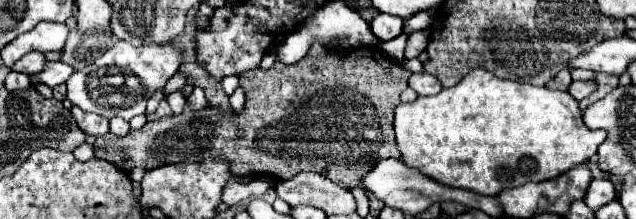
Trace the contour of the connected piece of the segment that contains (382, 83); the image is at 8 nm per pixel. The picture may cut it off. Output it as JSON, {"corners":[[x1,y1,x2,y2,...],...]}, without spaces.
{"corners":[[313,46,309,50,309,54,299,60,297,64,293,66,285,66,281,64,279,60,269,68,269,70,253,70,253,72,243,72,239,78,241,78,241,86,245,86,247,90,247,104,245,104,245,110,241,114,227,114,223,112,221,108,211,108,207,106,205,110,199,110,199,112,193,112,191,108,185,108,179,116,169,116,169,118,161,118,161,120,151,120,147,122,143,128,139,130,131,130,125,138,119,138,115,134,105,134,105,136,99,136,95,140,95,158,99,160,107,160,111,162,113,166,129,172,133,168,143,168,143,170,153,170,153,168,159,168,159,166,165,166,165,164,173,164,173,162,181,162,177,160,179,156,189,156,189,162,197,162,197,160,203,160,203,158,209,158,209,156,223,156,225,160,231,162,231,172,239,178,239,176,275,176,279,180,285,180,285,178,291,178,295,176,297,172,301,170,313,170,317,174,323,174,327,176,329,180,333,180,335,184,351,190,351,188,363,188,361,184,361,176,371,172,373,166,377,162,381,162,383,158,399,158,399,150,397,150,397,142,395,142,395,132,393,132,393,110,401,104,399,96,401,92,407,88,407,80,409,80,411,72,407,68,403,68,401,64,395,64,391,62,387,56,381,54,381,50,377,52,375,48,361,48,361,50,335,50,335,48,321,48,321,46]]}

